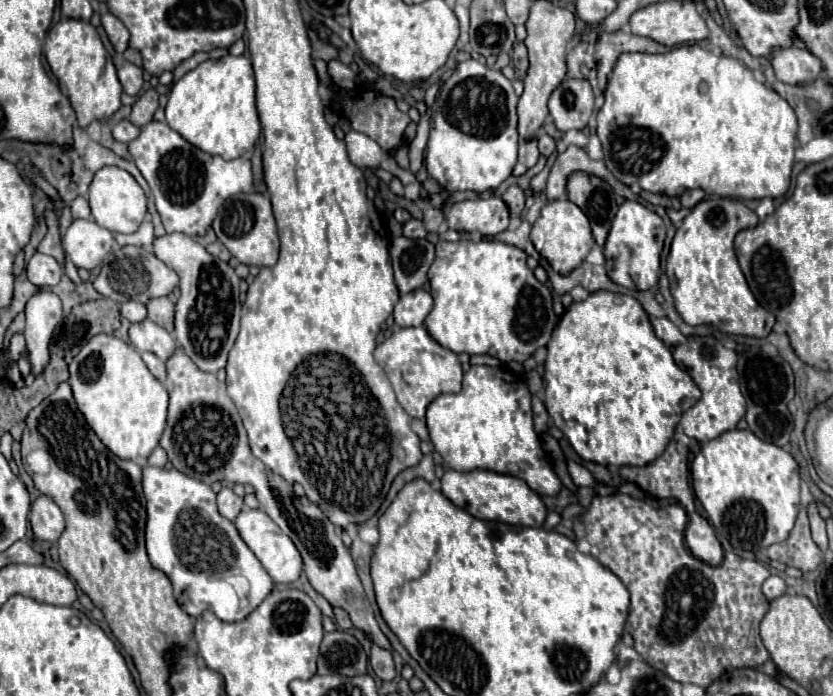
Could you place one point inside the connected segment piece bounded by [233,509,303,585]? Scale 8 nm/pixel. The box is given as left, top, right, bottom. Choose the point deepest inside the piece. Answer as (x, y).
(275, 550)

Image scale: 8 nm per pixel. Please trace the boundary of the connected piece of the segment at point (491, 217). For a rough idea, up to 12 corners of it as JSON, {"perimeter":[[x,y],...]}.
{"perimeter":[[499,197],[453,203],[453,231],[493,237],[509,227]]}

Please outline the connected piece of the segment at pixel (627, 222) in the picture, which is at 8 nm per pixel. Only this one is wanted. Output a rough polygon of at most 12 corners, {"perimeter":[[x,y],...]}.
{"perimeter":[[625,201],[605,241],[613,283],[659,281],[663,219]]}

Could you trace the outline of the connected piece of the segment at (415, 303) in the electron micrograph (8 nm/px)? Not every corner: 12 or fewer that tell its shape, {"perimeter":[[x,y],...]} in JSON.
{"perimeter":[[425,289],[401,295],[395,305],[399,327],[419,327],[433,309]]}

